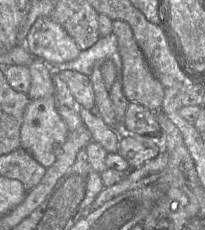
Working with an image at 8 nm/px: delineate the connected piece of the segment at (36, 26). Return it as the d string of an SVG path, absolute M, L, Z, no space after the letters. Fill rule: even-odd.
M50 16L35 21L27 34L25 45L31 54L49 67L72 61L81 52L72 37Z

